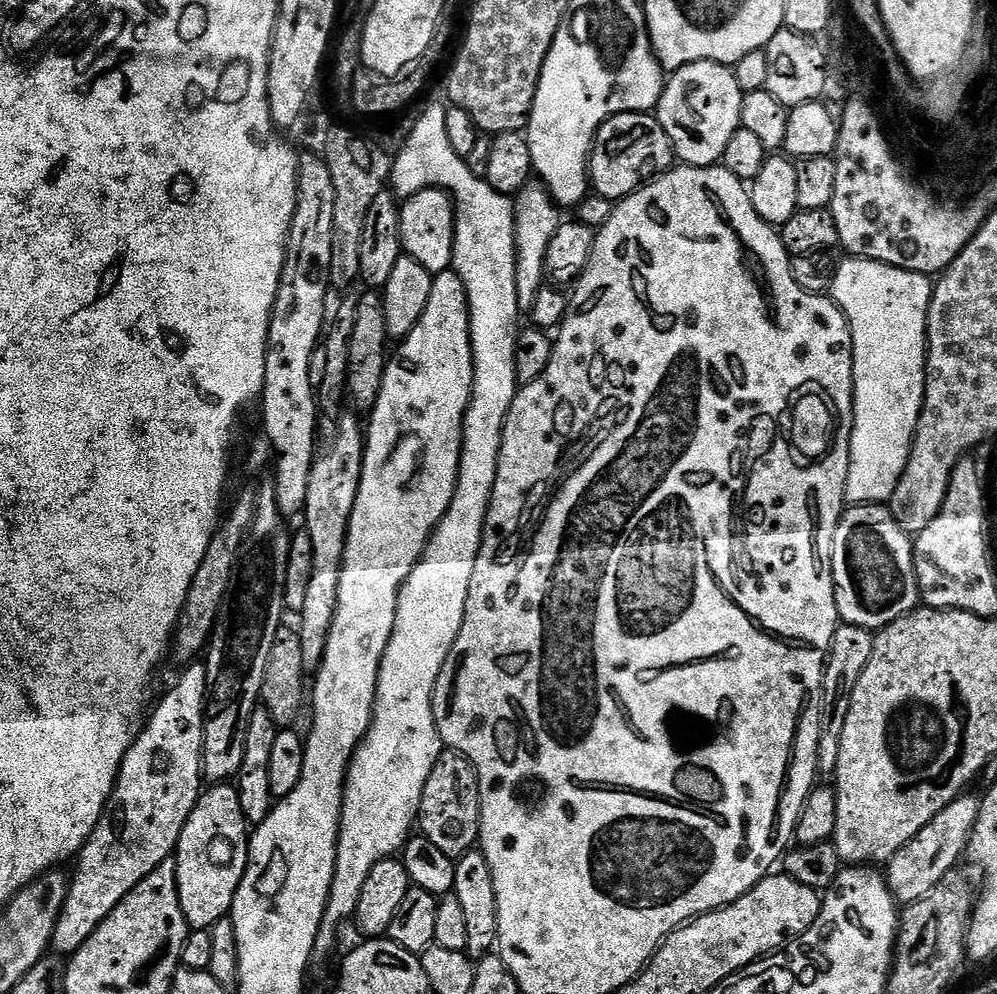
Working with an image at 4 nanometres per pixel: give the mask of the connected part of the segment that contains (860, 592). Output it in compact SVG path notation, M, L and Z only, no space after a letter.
M857 504L841 516L832 543L832 577L841 621L879 630L890 622L921 607L920 587L914 570L913 537L900 525L884 504Z

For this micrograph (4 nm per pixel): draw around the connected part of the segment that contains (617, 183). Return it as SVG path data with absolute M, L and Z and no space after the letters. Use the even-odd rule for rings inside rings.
M623 112L610 117L600 125L592 140L592 152L588 156L588 179L593 193L613 202L619 202L645 183L644 171L652 163L653 173L663 174L673 167L674 153L666 130L647 112Z

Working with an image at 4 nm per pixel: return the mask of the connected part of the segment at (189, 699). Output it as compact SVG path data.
M193 662L187 665L181 672L184 673L181 674L180 681L161 698L160 705L158 705L153 712L151 709L144 727L140 729L140 737L133 742L128 753L124 755L124 761L120 767L120 776L116 780L116 788L113 790L110 799L108 799L108 805L104 808L104 818L98 822L98 826L90 834L87 844L85 844L78 853L78 859L75 861L75 864L77 863L76 877L74 875L71 877L68 893L66 894L66 902L62 906L62 914L54 926L54 934L52 935L50 945L53 953L61 952L61 954L56 953L61 957L71 957L73 952L78 951L86 942L86 938L90 938L90 934L94 934L94 930L98 930L100 923L122 903L126 898L126 894L130 894L134 890L134 886L138 886L138 882L142 882L142 878L150 875L161 862L169 859L169 857L175 853L176 843L182 834L184 823L190 818L194 806L200 800L202 795L202 787L200 788L200 784L202 785L202 777L204 774L204 767L200 759L202 758L202 746L204 745L204 706L208 694L208 669L203 663Z

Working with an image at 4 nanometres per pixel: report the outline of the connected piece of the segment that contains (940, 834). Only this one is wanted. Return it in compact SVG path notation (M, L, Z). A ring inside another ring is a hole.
M961 794L942 814L938 814L894 858L886 865L888 889L901 905L907 906L918 902L926 894L933 892L946 878L946 874L957 867L968 847L968 840L976 825L980 813L980 800L977 797Z

